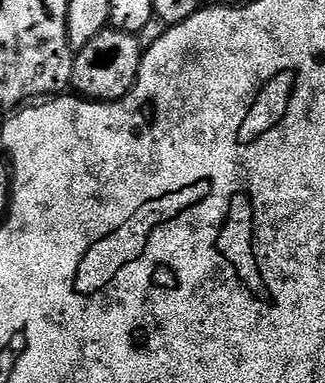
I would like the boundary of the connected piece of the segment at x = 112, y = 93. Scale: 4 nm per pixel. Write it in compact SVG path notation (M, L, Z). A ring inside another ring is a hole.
M107 29L92 37L74 56L70 87L83 99L95 103L114 103L133 89L138 80L144 48L139 36Z

